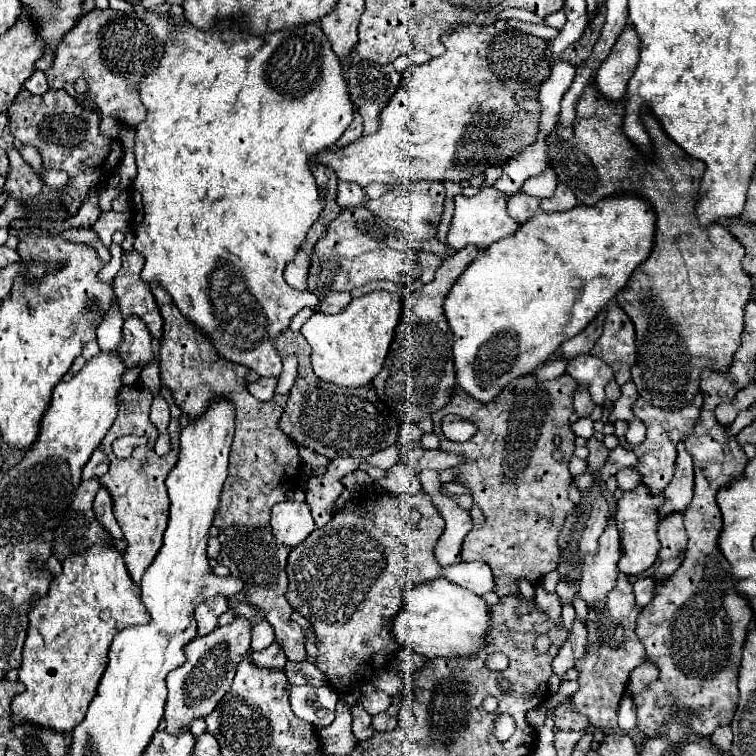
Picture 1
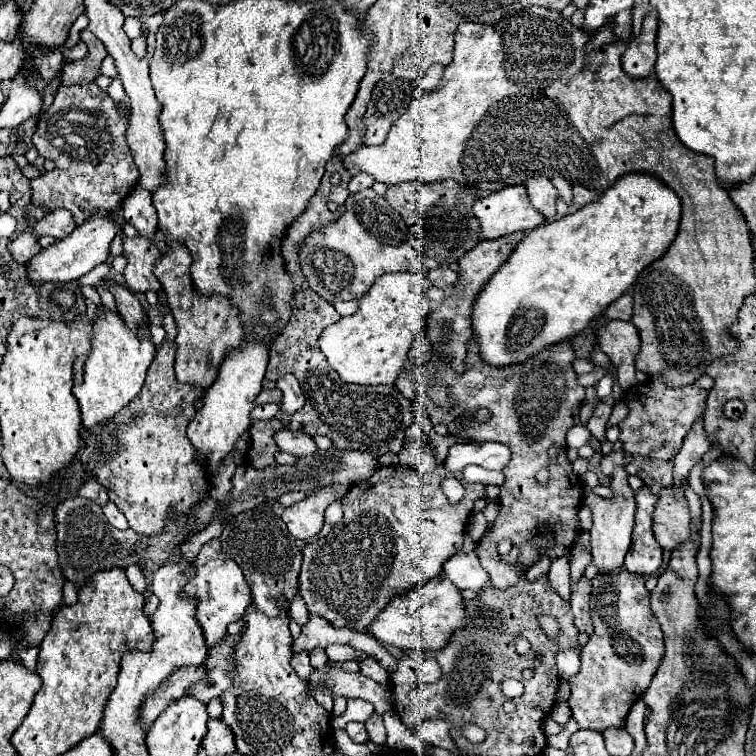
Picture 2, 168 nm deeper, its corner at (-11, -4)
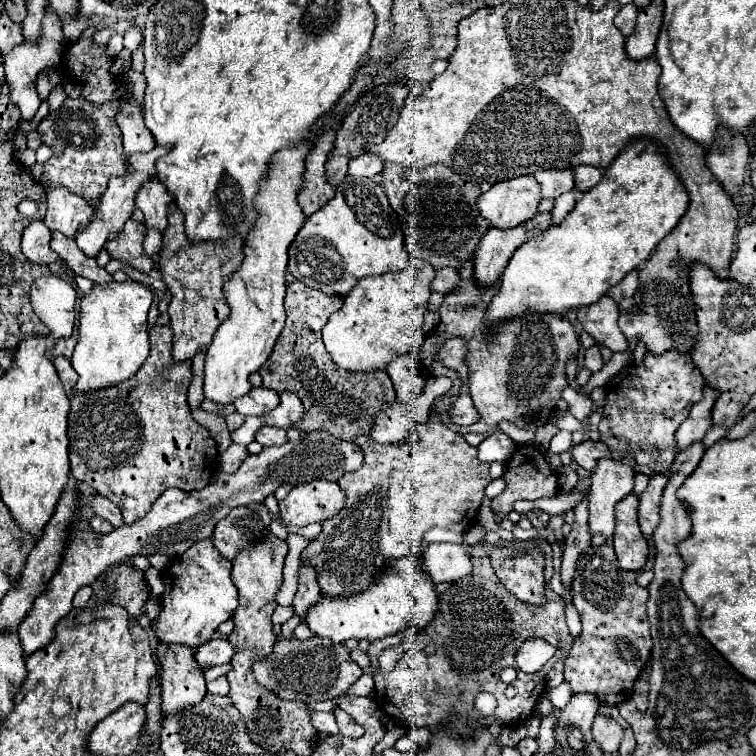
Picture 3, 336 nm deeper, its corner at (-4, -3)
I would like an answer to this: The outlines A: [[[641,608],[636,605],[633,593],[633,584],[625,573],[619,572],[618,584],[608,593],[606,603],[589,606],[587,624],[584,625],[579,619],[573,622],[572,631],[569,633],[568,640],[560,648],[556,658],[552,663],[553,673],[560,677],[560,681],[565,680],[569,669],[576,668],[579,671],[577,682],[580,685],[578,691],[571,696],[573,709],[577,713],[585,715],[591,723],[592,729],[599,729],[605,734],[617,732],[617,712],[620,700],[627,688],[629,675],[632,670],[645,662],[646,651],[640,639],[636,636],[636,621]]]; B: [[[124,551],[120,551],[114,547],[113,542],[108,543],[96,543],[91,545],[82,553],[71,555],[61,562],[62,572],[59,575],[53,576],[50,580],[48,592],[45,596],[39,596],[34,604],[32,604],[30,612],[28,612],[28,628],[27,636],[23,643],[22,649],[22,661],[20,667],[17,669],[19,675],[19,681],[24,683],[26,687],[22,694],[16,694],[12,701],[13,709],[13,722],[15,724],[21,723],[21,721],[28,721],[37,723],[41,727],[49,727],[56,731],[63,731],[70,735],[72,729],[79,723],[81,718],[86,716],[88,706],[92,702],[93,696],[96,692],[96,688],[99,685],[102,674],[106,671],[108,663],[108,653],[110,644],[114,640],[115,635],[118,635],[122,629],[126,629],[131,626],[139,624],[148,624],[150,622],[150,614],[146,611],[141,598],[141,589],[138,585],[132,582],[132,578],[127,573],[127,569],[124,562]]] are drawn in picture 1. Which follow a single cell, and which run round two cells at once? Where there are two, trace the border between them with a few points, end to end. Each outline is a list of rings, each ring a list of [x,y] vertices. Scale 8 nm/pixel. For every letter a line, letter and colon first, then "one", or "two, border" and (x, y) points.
A: two, border (585, 625), (587, 633), (586, 653), (575, 664), (575, 667)
B: one

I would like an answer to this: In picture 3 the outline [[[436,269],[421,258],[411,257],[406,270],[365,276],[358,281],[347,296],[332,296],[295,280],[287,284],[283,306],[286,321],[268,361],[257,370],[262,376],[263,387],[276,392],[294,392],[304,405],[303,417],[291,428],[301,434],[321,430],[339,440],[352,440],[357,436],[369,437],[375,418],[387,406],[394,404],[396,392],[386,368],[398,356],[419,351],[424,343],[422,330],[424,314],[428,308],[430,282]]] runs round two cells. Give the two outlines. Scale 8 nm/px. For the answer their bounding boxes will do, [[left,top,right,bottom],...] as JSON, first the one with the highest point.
[[322,257,436,372],[257,280,396,440]]

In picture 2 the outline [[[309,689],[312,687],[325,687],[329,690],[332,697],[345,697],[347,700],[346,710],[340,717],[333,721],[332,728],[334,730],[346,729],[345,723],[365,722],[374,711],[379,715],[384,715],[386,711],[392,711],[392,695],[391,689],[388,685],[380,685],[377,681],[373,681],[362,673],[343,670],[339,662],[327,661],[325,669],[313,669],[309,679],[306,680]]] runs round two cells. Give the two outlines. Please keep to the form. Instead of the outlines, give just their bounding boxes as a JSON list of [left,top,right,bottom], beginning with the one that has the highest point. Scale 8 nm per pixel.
[[306,661,392,715],[332,698,374,730]]

